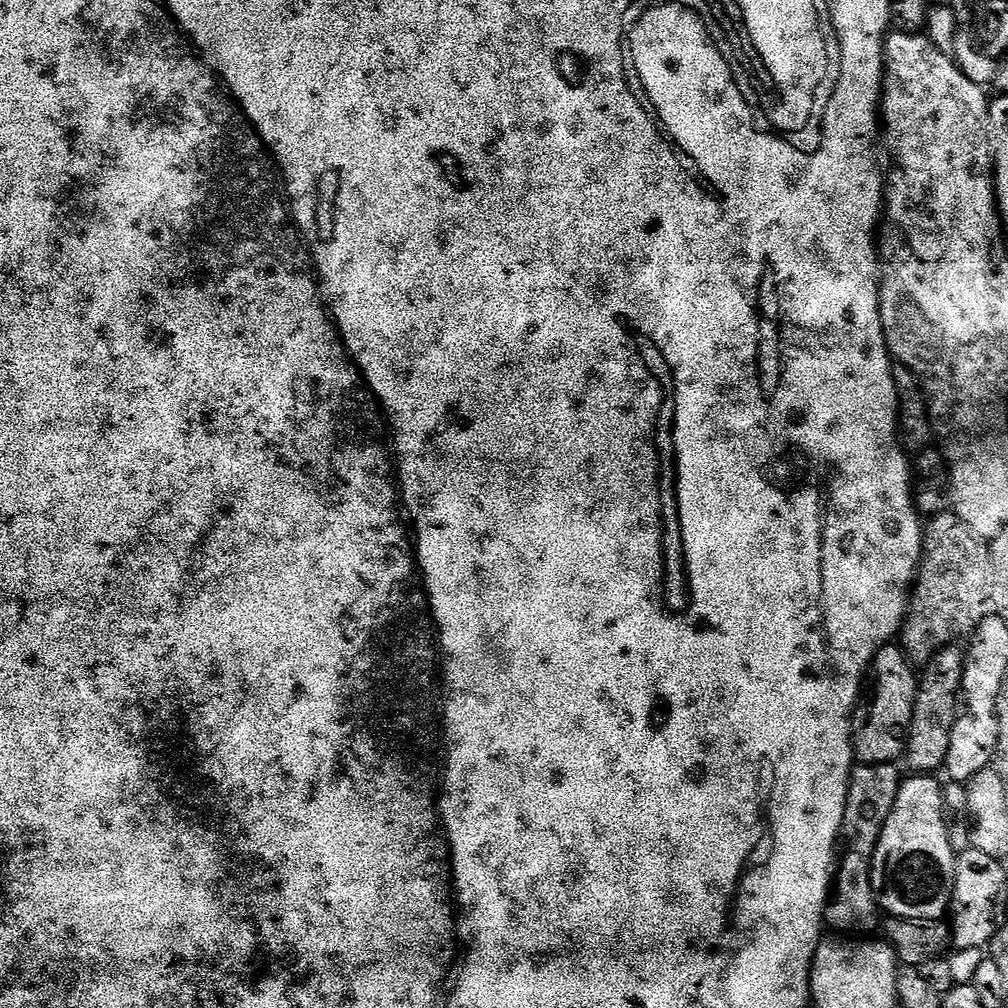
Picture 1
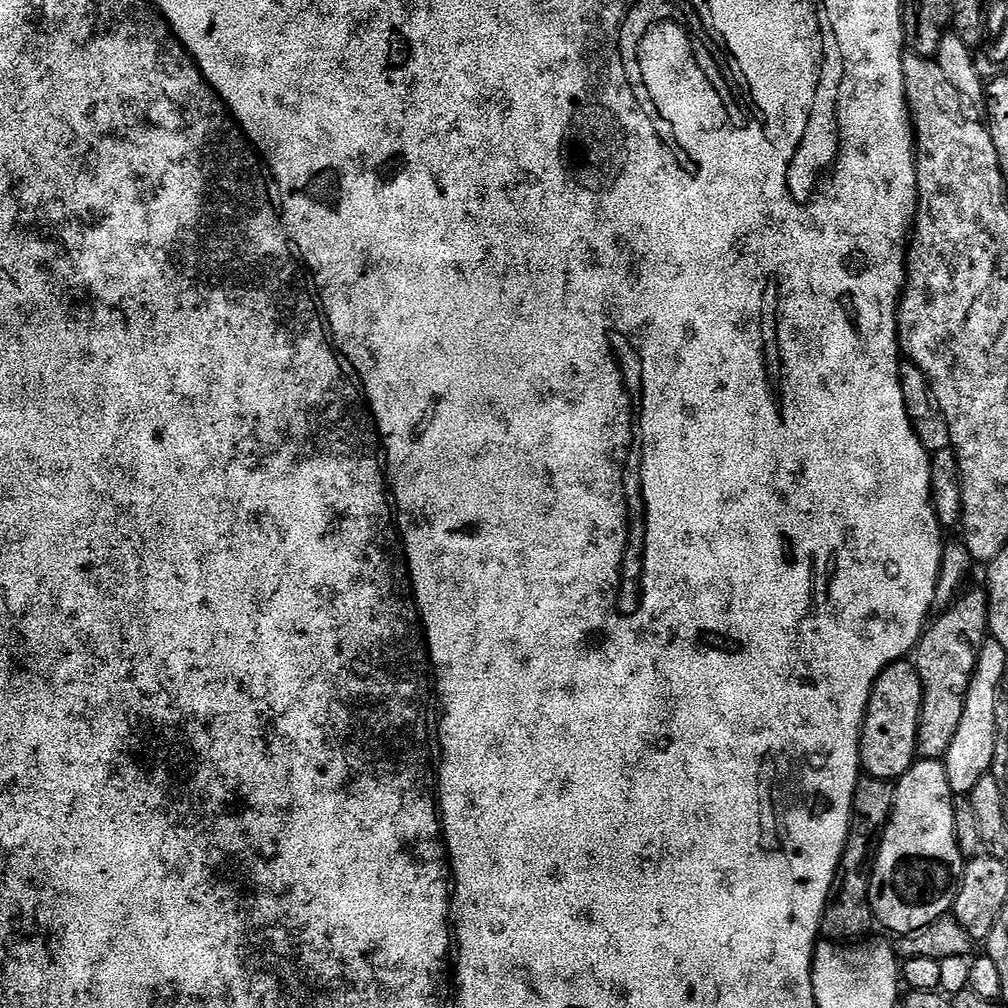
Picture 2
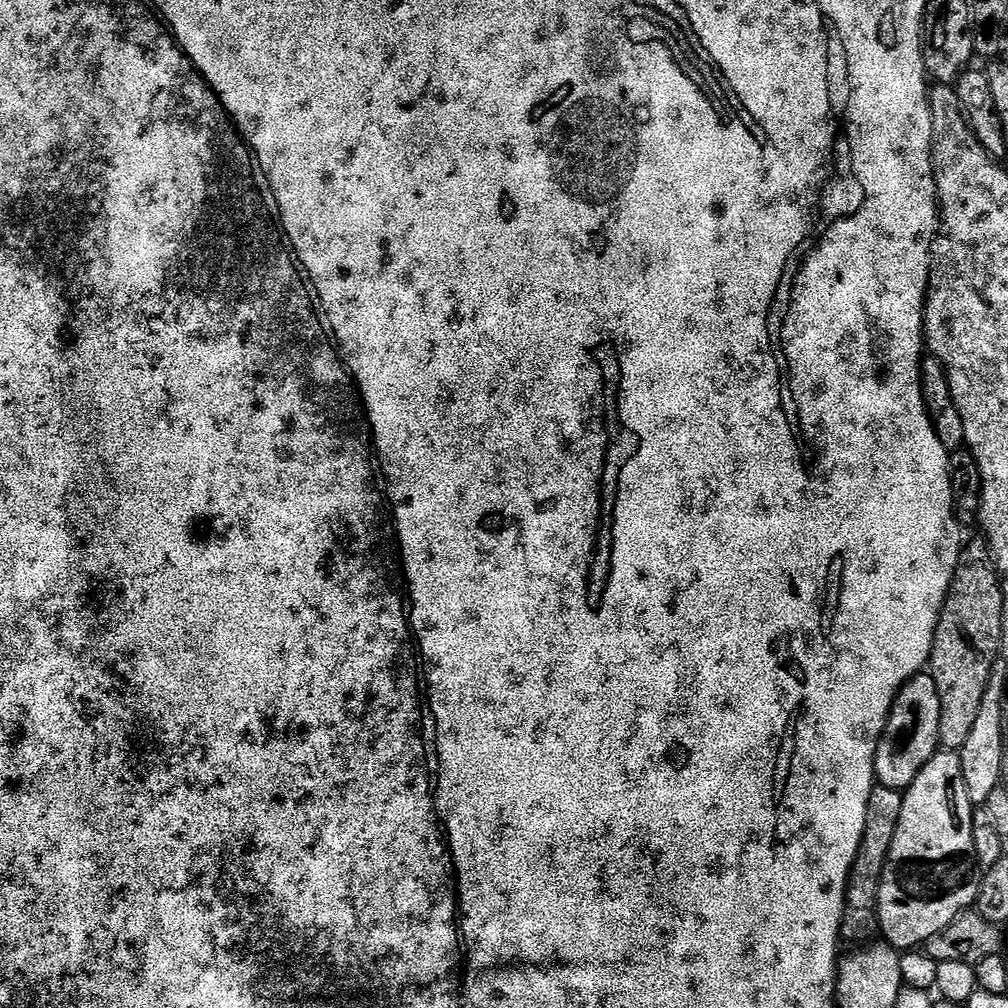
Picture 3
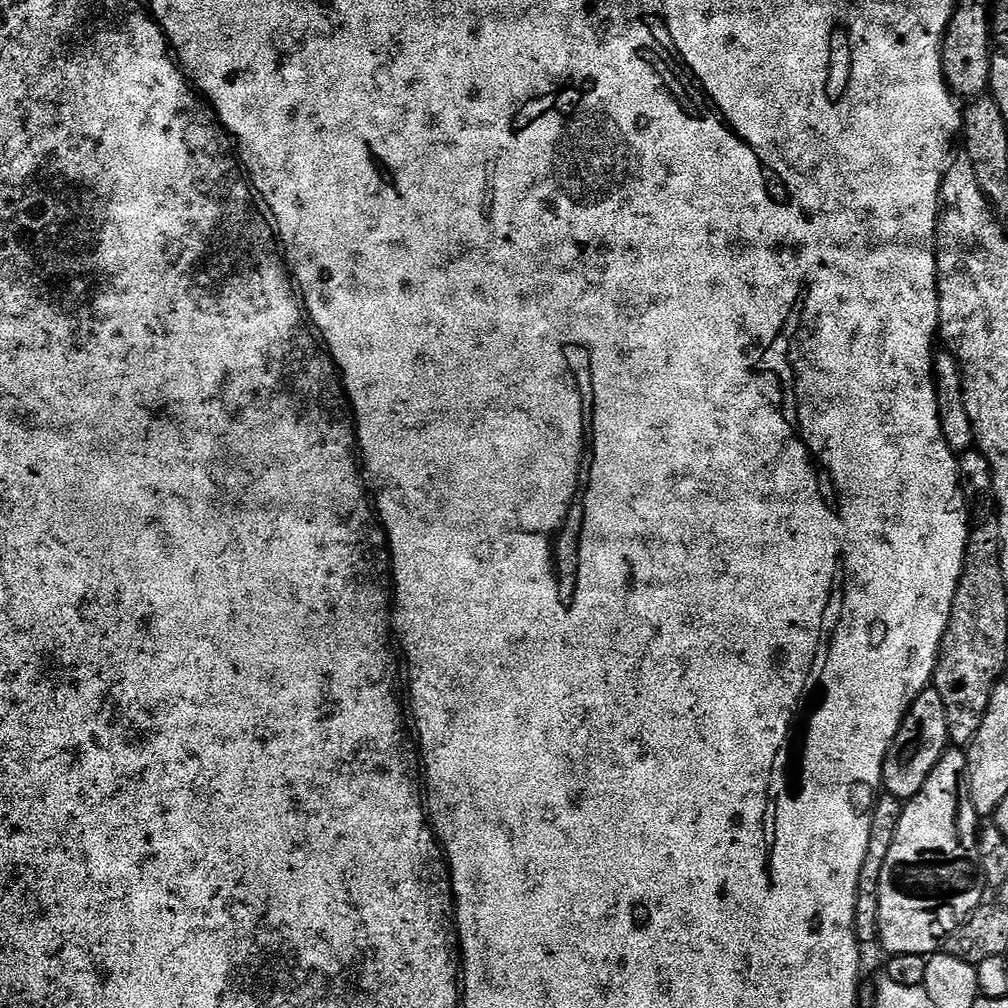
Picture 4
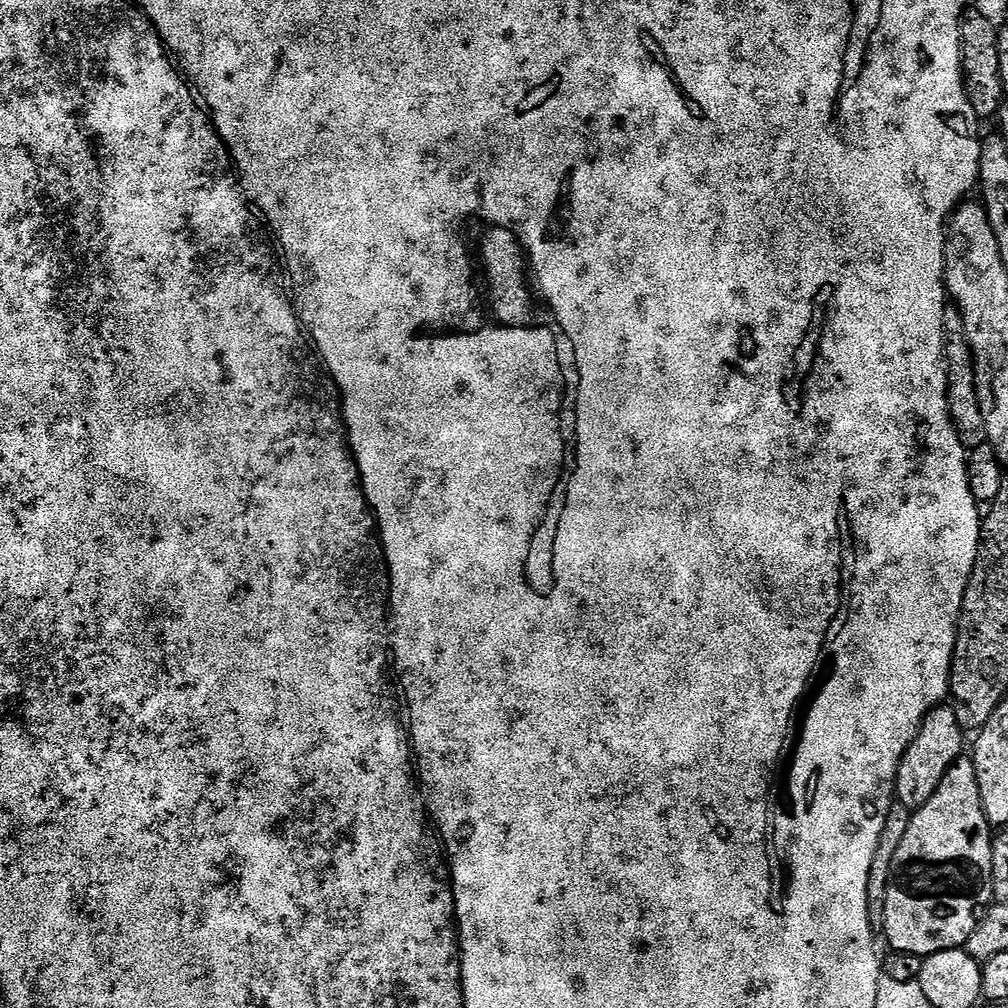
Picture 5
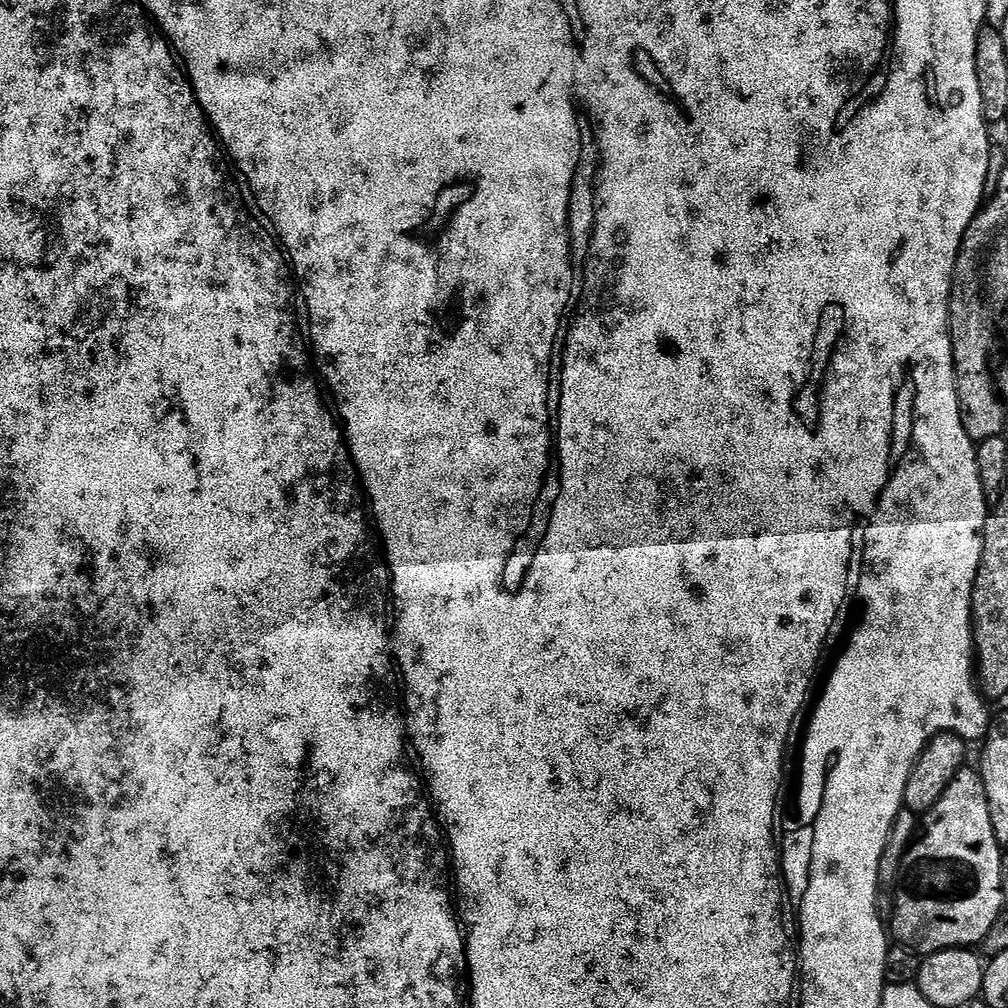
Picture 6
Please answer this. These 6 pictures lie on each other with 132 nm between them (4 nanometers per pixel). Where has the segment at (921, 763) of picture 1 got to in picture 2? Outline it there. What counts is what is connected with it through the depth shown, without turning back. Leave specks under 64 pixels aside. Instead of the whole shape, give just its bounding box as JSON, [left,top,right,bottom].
[914,591,990,760]

